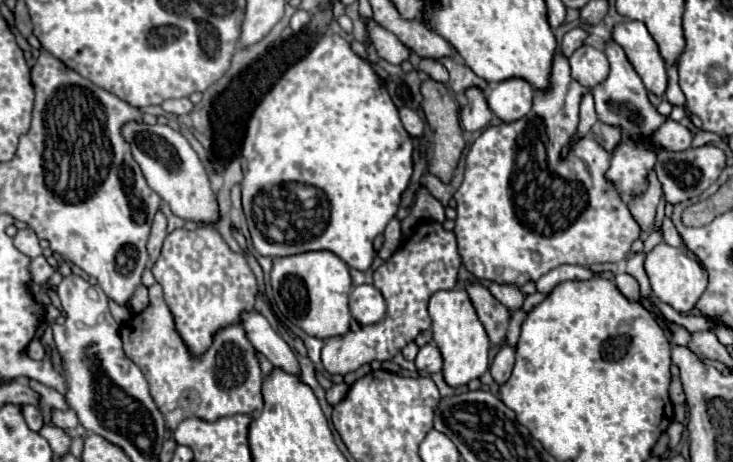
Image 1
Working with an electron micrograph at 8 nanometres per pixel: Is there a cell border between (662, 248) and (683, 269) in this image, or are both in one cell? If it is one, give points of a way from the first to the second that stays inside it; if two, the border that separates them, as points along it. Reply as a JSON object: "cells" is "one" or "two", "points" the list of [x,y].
{"cells":"one","points":[[681,270]]}

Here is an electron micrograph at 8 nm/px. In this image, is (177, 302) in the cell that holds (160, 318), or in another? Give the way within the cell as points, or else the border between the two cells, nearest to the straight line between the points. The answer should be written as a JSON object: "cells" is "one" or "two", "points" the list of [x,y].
{"cells":"two","points":[[156,283],[160,284],[163,288],[163,297],[174,317],[176,332],[182,338],[182,342],[186,345],[188,352],[197,359]]}

